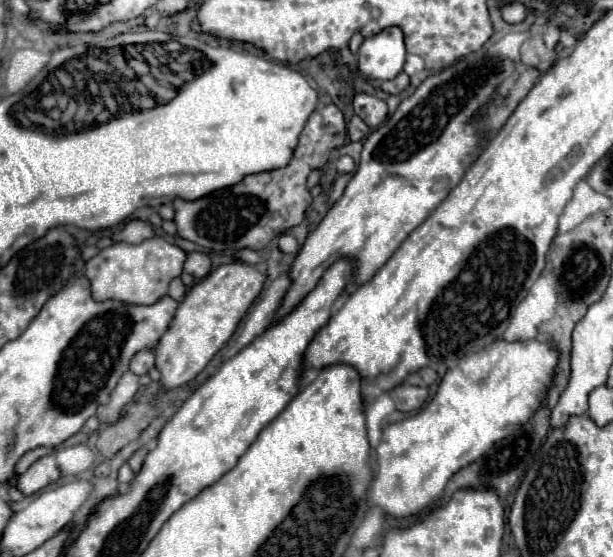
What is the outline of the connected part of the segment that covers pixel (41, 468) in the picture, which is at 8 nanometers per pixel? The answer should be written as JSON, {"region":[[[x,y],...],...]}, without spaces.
{"region":[[[43,456],[37,462],[33,462],[25,474],[17,476],[17,488],[25,496],[31,496],[31,494],[37,494],[39,490],[43,490],[45,486],[57,482],[59,476],[61,476],[61,472],[55,464],[55,456]]]}

